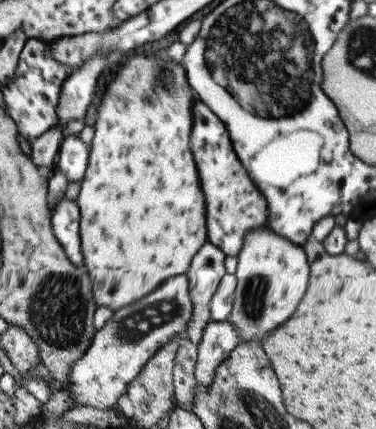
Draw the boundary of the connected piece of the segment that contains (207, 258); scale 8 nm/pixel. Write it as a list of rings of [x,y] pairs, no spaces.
[[[205,241],[193,255],[185,276],[189,281],[189,297],[193,312],[187,322],[185,338],[198,344],[205,325],[209,322],[209,303],[224,271],[224,255],[221,249]]]

